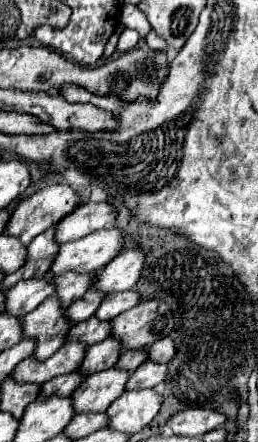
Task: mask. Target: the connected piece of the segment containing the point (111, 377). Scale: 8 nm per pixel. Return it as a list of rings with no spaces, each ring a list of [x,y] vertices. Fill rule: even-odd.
[[[104,370],[90,374],[86,382],[72,392],[74,408],[78,414],[82,412],[106,412],[108,406],[124,394],[124,386],[130,378],[128,370]]]

